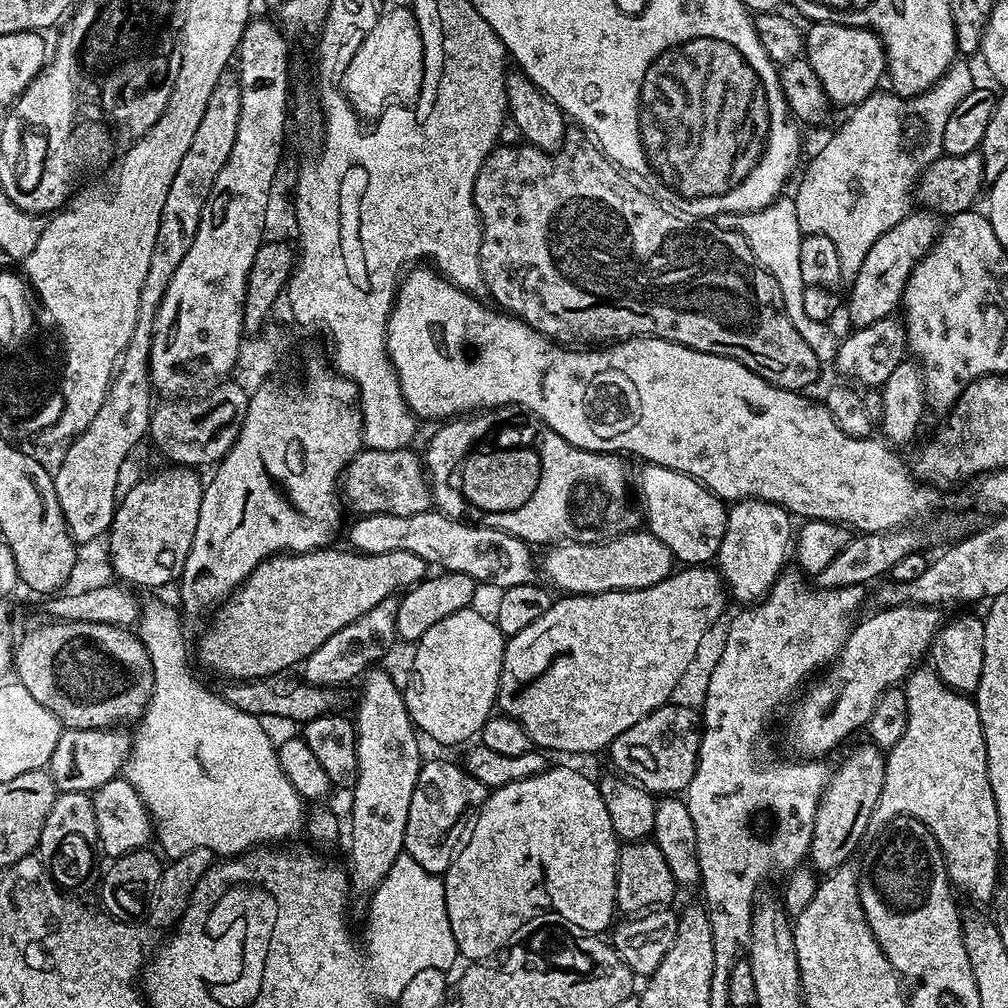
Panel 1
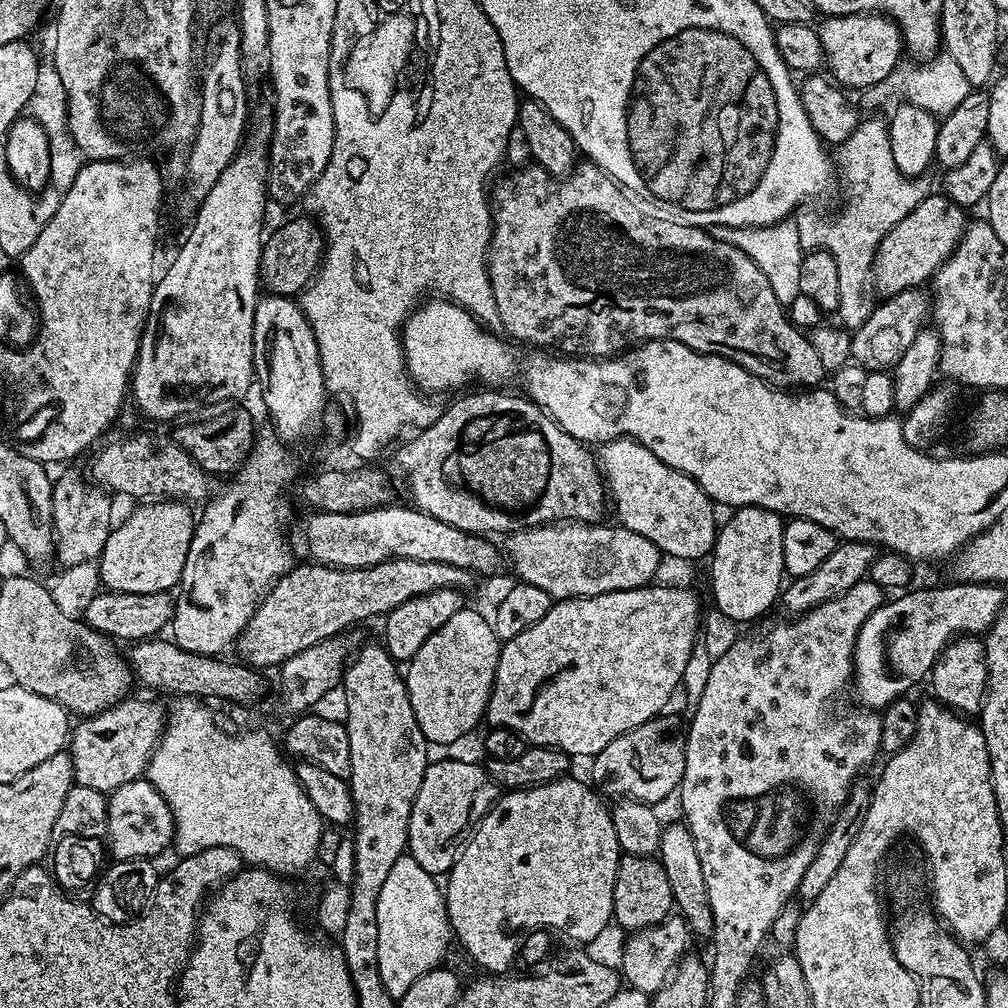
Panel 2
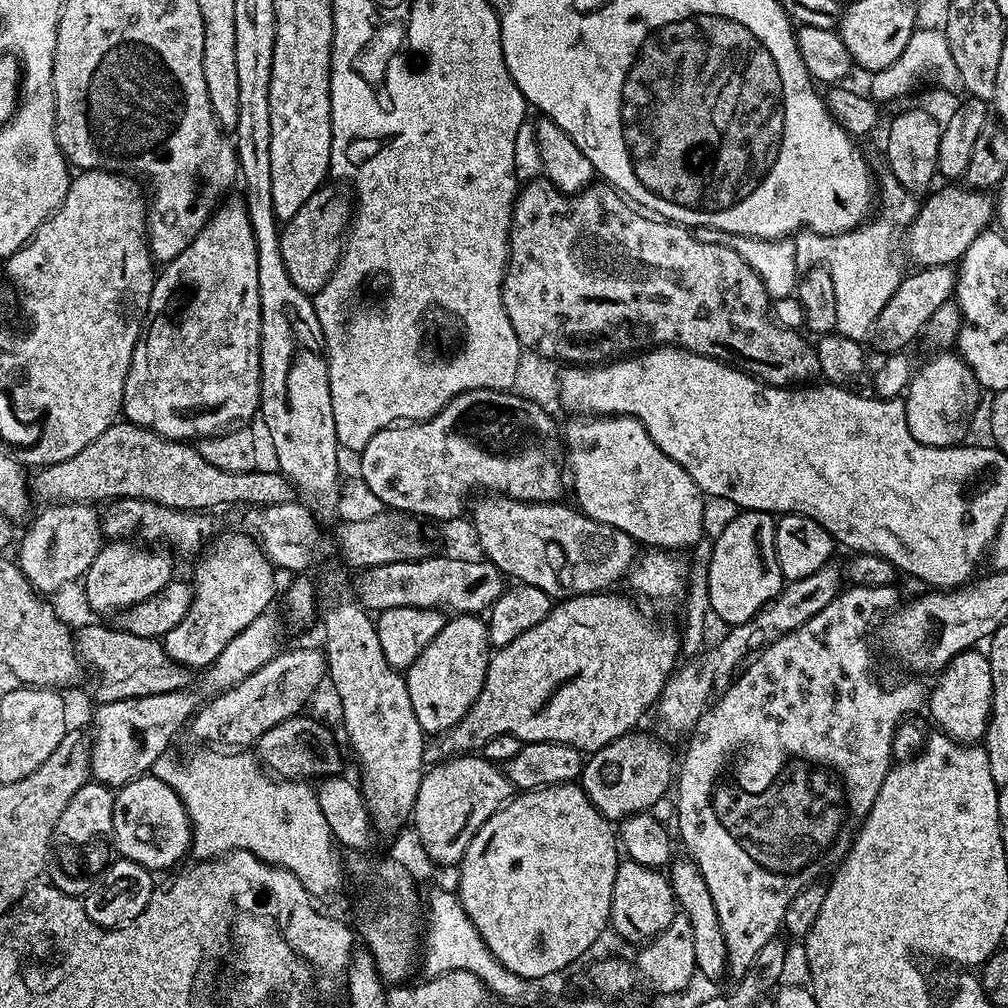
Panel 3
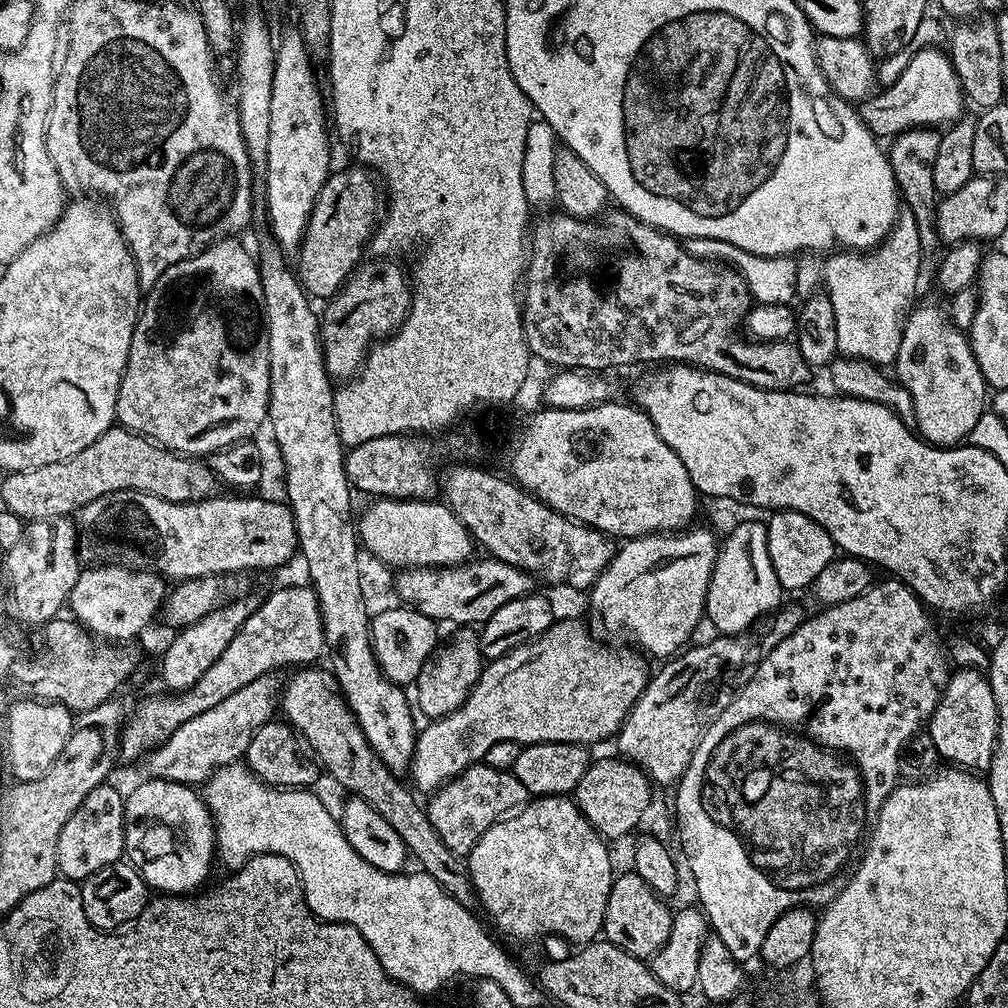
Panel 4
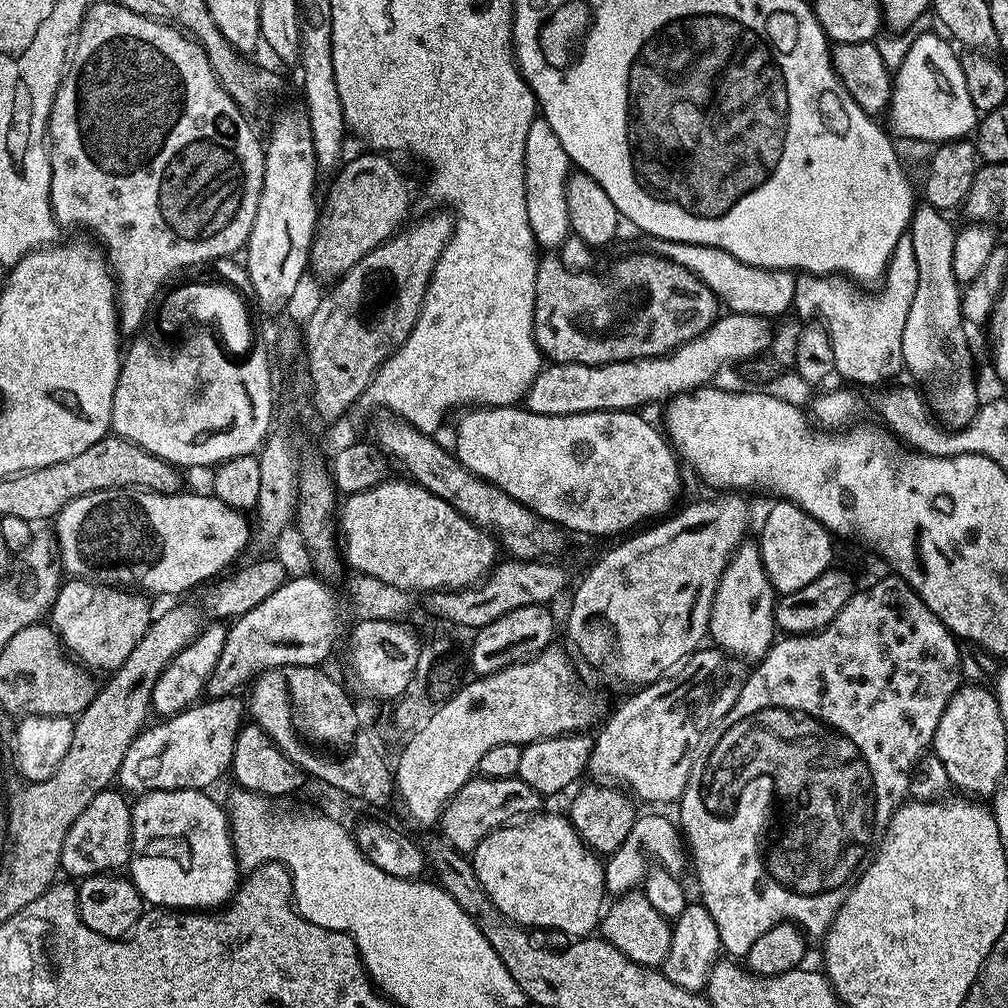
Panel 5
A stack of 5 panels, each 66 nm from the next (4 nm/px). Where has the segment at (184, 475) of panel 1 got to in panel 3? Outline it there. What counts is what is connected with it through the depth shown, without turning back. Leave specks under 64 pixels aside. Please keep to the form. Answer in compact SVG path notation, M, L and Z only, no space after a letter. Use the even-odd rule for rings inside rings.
M117 539L105 543L84 573L82 581L86 598L96 614L112 612L115 608L127 610L132 605L158 594L173 580L172 560L167 556L167 551L139 552L132 544L135 543Z

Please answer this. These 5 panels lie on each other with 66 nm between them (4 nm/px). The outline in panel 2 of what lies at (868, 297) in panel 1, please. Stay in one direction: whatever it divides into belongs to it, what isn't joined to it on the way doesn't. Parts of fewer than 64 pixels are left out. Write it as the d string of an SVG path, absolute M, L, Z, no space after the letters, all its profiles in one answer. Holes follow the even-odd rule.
M942 192L937 194L925 195L922 202L914 208L910 214L902 218L886 234L886 237L879 243L875 254L875 262L872 265L871 285L877 290L878 296L887 298L904 289L910 287L919 287L922 282L927 283L935 275L937 269L941 267L950 253L956 248L958 241L964 235L964 230L968 224L968 218L965 218L965 209L947 197Z

